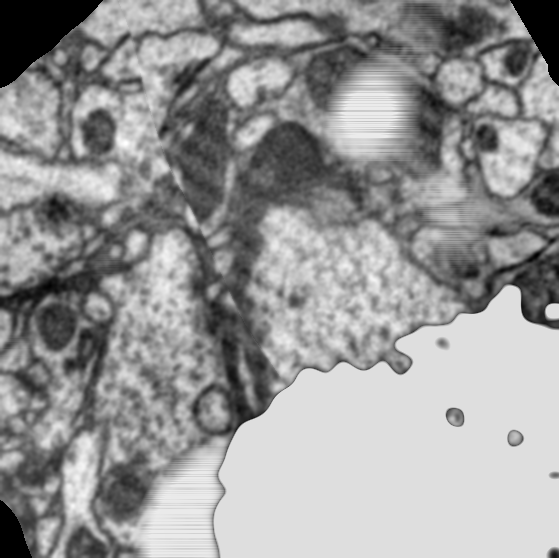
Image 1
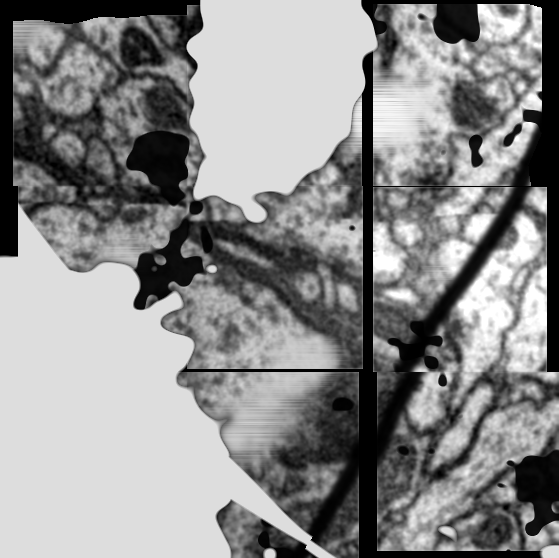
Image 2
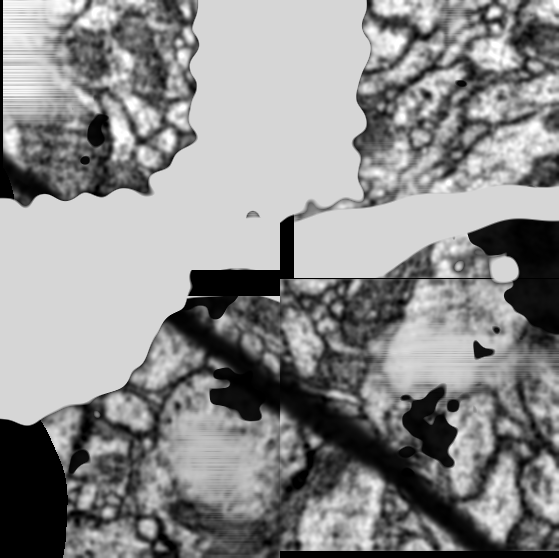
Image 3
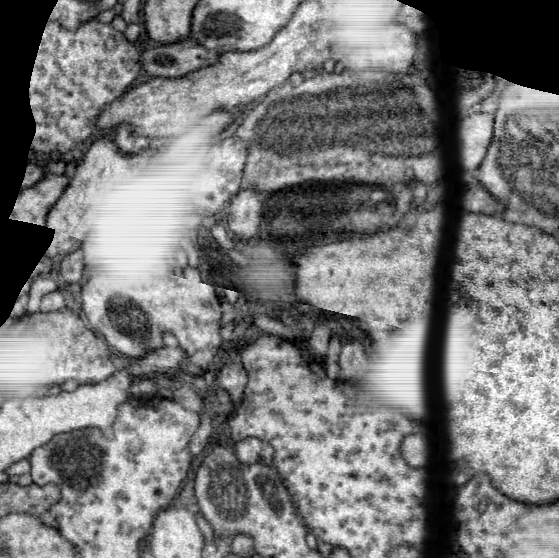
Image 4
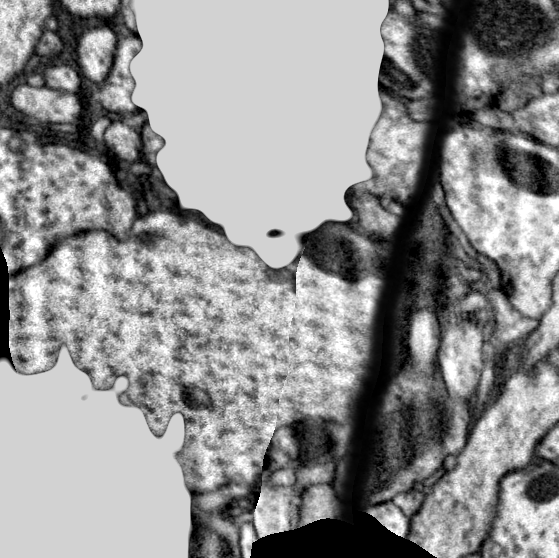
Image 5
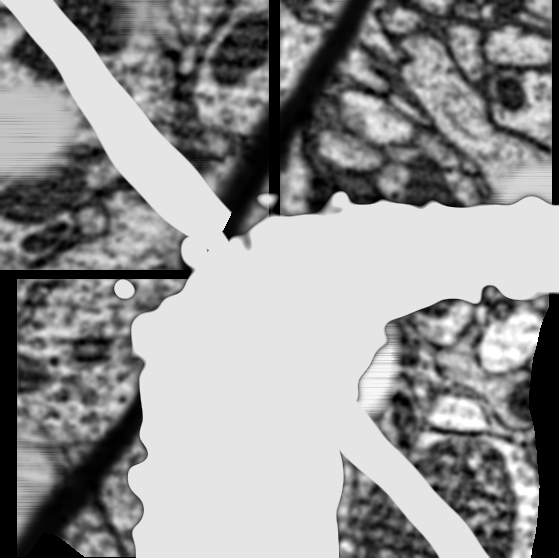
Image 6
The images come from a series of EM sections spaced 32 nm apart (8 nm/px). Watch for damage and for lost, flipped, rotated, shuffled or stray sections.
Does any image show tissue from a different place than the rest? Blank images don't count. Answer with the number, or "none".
3

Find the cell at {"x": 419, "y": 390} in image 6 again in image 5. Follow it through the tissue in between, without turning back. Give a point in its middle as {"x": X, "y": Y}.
{"x": 285, "y": 478}

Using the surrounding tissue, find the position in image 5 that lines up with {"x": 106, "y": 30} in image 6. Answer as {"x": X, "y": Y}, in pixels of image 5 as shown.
{"x": 496, "y": 37}

